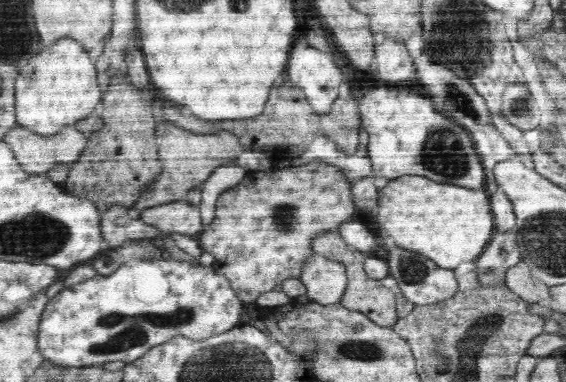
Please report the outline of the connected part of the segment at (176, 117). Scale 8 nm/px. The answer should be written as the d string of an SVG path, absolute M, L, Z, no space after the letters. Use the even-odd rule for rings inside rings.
M299 87L271 88L271 96L269 102L263 110L263 114L249 118L249 120L219 120L219 122L209 122L209 120L185 120L181 116L179 106L163 106L162 115L166 121L177 124L179 128L191 130L191 132L219 132L219 130L227 130L231 134L235 134L237 138L241 138L240 144L244 148L252 148L255 152L265 154L265 158L289 159L299 157L313 142L315 136L322 135L331 138L337 147L347 153L347 156L356 152L359 146L358 131L362 128L362 118L358 113L358 102L351 98L338 99L332 106L331 111L317 115L309 105L309 101L303 90Z

